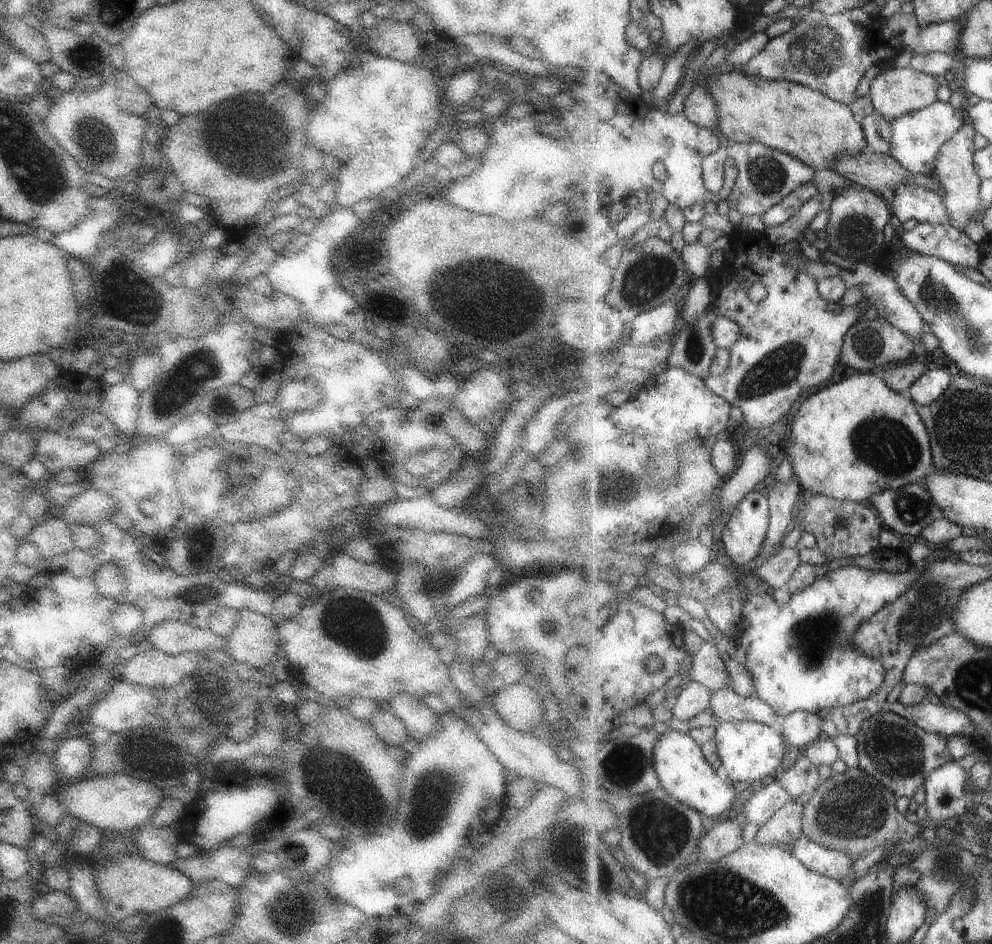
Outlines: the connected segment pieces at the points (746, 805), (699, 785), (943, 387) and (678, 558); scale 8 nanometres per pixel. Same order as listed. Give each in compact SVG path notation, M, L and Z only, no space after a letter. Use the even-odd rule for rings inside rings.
M778 777L752 798L744 800L740 810L746 816L747 823L753 823L761 830L790 800L793 800L793 797L784 789Z
M672 730L665 734L656 750L656 767L661 779L661 784L668 793L678 801L693 807L701 814L710 818L724 819L724 814L738 806L738 788L734 780L724 780L714 764L705 756L704 748L696 742L690 733Z
M945 367L941 370L931 369L913 388L908 396L920 407L935 404L950 390L953 384L952 369Z
M702 540L683 545L675 554L672 566L680 574L692 575L707 568L714 559L714 548L702 544Z

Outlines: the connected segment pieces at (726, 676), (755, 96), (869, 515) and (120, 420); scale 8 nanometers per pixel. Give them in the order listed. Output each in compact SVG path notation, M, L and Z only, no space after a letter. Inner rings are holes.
M704 640L702 648L693 656L694 666L688 676L708 686L713 692L725 688L732 683L730 674L726 670L726 662L720 656L720 650L715 642Z
M742 71L720 73L710 76L711 94L718 100L719 133L730 141L738 143L761 143L773 150L789 153L805 164L818 170L834 169L835 163L843 157L854 157L869 150L861 119L856 117L850 105L837 102L826 94L790 80L758 80Z
M804 487L804 494L795 511L795 524L796 528L800 526L816 536L818 547L827 553L830 560L857 559L876 554L881 549L880 534L884 526L880 518L868 506L864 506L864 503L834 499ZM796 512L798 512L797 518Z
M128 376L115 386L103 383L102 413L116 426L124 440L136 433L140 394L134 389Z

